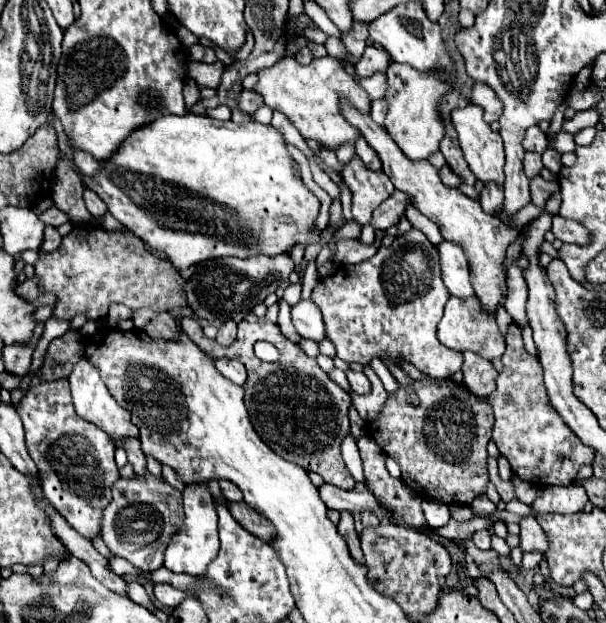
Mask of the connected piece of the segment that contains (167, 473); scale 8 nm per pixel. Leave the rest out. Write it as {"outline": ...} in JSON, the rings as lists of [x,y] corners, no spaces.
{"outline":[[[162,465],[162,476],[164,480],[167,480],[171,486],[177,488],[180,492],[182,492],[185,488],[185,484],[178,480],[176,472],[167,465]]]}

